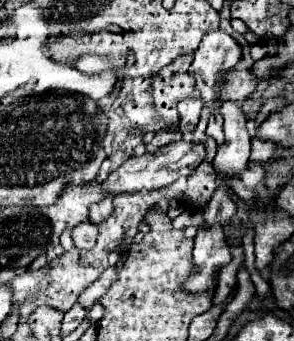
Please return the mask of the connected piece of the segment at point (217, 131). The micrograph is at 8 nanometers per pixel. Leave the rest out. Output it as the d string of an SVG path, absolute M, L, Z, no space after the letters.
M215 110L209 118L207 124L207 136L213 136L217 140L217 144L223 144L223 118L219 118L219 110Z

